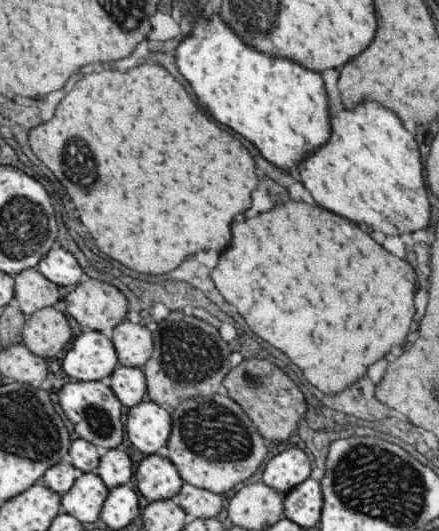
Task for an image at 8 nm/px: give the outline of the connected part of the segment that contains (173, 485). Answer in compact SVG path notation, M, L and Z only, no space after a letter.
M144 455L135 472L139 492L149 502L159 502L173 498L183 486L175 465L160 455Z

